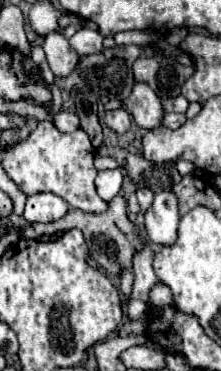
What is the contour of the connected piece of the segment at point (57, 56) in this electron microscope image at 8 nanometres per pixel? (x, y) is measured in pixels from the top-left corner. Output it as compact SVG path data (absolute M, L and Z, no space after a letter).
M49 32L43 38L43 50L55 76L67 76L77 64L77 52L59 32Z

